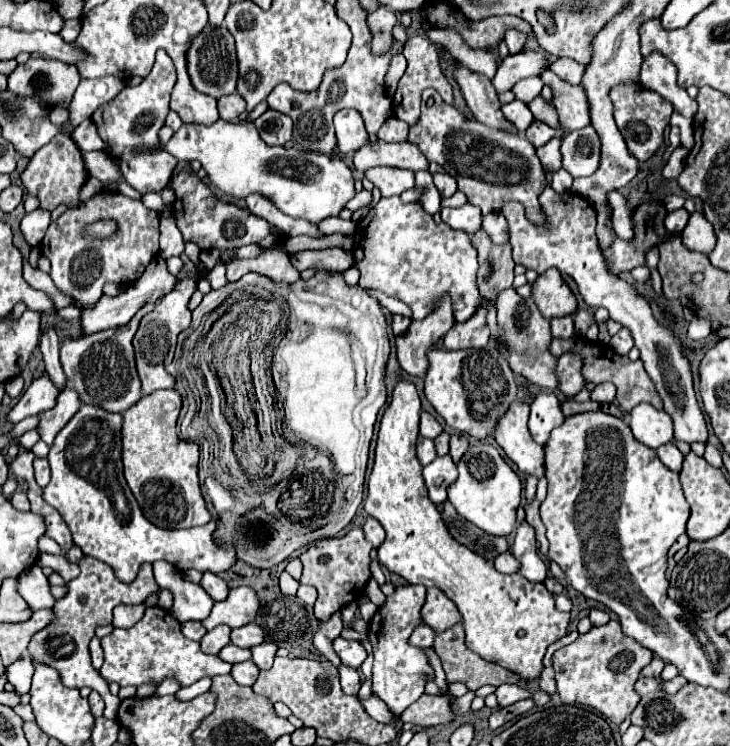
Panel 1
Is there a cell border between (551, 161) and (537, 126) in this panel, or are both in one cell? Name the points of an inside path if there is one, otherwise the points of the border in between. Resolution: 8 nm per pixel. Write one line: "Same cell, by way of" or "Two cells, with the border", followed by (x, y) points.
Two cells, with the border (537, 150), (540, 147), (546, 146), (546, 143), (548, 143), (550, 139), (553, 139), (556, 136)

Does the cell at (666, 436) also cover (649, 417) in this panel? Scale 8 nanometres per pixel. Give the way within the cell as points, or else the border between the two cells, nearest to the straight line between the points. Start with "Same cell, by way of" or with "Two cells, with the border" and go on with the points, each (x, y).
Same cell, by way of (661, 425)

